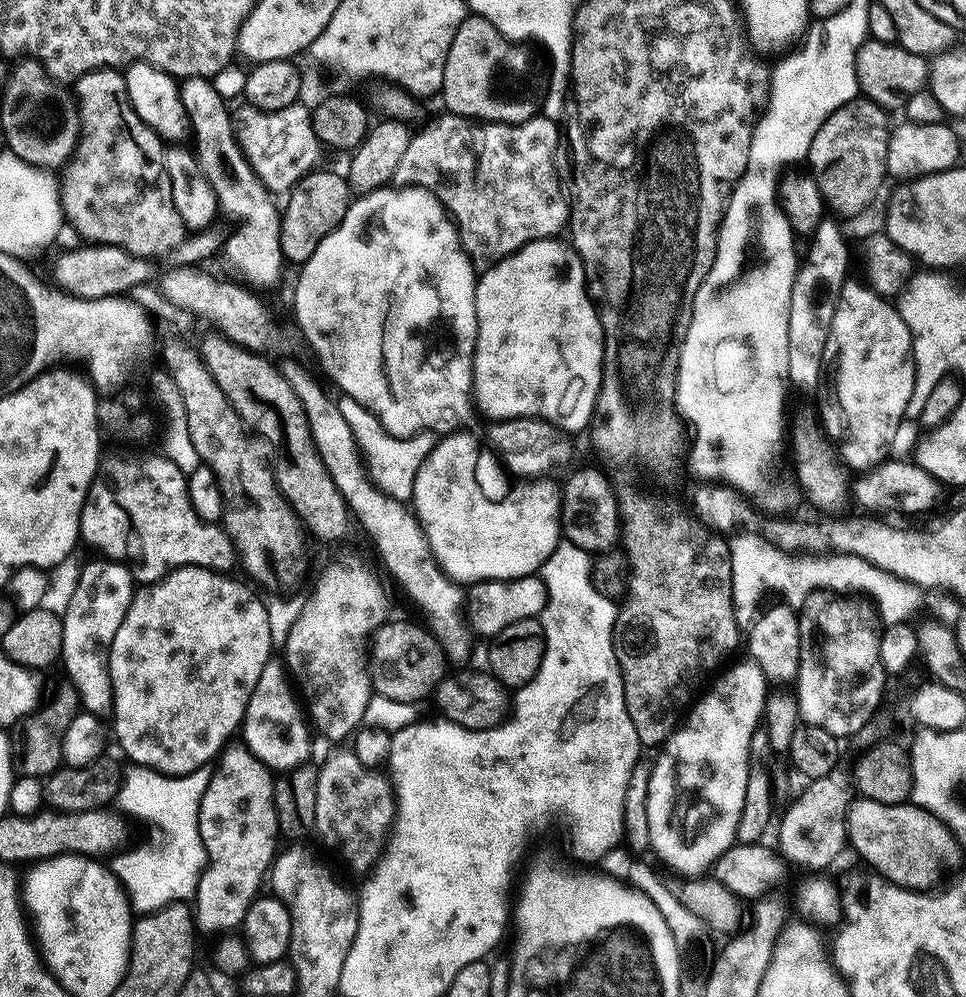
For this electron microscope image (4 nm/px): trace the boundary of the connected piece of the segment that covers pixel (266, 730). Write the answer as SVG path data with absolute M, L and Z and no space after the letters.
M281 659L268 660L262 668L254 692L247 703L247 712L242 725L242 737L245 747L274 772L288 772L305 763L311 756L308 720L299 699L292 694L286 666Z

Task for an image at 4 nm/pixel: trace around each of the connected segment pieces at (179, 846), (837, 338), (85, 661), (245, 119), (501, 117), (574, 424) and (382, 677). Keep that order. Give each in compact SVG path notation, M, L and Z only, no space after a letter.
M139 766L129 769L122 776L119 807L125 813L145 816L168 831L168 844L161 848L136 848L133 852L124 850L110 864L128 894L133 913L147 914L167 904L188 902L195 897L200 875L208 862L208 855L202 846L202 834L198 830L198 810L202 794L212 777L212 768L205 766L188 776L163 776L152 768Z
M845 282L840 291L840 299L836 302L834 310L834 318L832 325L828 331L826 338L826 350L824 351L824 370L822 373L822 389L824 393L820 396L820 408L818 407L818 419L828 437L836 446L837 452L840 454L841 461L849 469L867 470L876 468L879 464L883 464L889 459L892 448L892 443L896 440L896 435L900 432L900 423L906 420L908 403L910 402L910 394L914 394L914 378L916 377L916 367L912 361L912 335L906 326L906 322L902 322L900 317L899 307L891 299L880 296L869 288L867 283L859 282L860 284L852 284L853 282Z
M95 558L80 572L76 580L76 589L62 611L62 650L60 660L64 664L67 683L73 684L80 695L80 706L83 711L92 712L101 718L112 711L112 683L108 673L110 646L134 591L134 581L127 563L107 558Z
M297 102L273 112L263 112L261 108L251 106L243 107L235 109L234 127L236 141L240 144L240 150L248 160L248 165L269 192L291 192L307 172L317 167L316 159L322 151L320 139L314 134L309 105Z
M469 15L458 26L458 34L454 34L454 42L450 42L450 54L446 54L446 70L444 71L444 87L442 97L449 113L454 116L475 118L480 122L497 124L521 124L532 117L528 112L520 112L520 108L508 108L508 104L496 104L492 96L488 96L488 72L464 72L464 52L496 52L497 28L490 26L486 18Z
M559 239L537 240L524 244L517 252L512 252L504 260L479 273L476 282L476 313L478 314L478 338L472 359L472 398L475 407L484 416L489 416L492 422L507 422L519 420L521 416L531 416L538 420L547 420L565 433L580 432L589 427L592 422L592 411L598 398L598 390L602 382L604 357L602 355L602 333L600 331L599 315L594 314L594 300L586 291L584 278L584 261L579 259L569 245L559 244Z
M389 619L376 631L370 642L370 671L372 686L377 696L385 696L394 702L420 704L431 697L446 675L446 657L436 635L429 632L423 623L411 624L408 620Z

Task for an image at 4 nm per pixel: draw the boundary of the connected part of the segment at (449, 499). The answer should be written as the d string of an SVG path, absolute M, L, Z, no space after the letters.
M464 431L449 432L437 439L421 462L412 487L410 507L430 542L437 564L461 586L471 586L482 580L517 580L539 573L562 540L559 521L561 485L546 480L550 478L524 478L513 482L497 453L487 447L480 448L479 442Z

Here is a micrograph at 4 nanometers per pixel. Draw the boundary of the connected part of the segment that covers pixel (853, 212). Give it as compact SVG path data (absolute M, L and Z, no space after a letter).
M857 98L834 110L826 122L814 134L814 142L810 146L806 157L806 164L809 164L810 175L816 181L818 190L827 211L840 216L856 216L859 212L864 212L872 204L872 199L880 192L880 187L884 184L884 176L889 175L888 170L888 137L890 135L890 123L888 124L889 113L880 108L875 102L867 98Z

